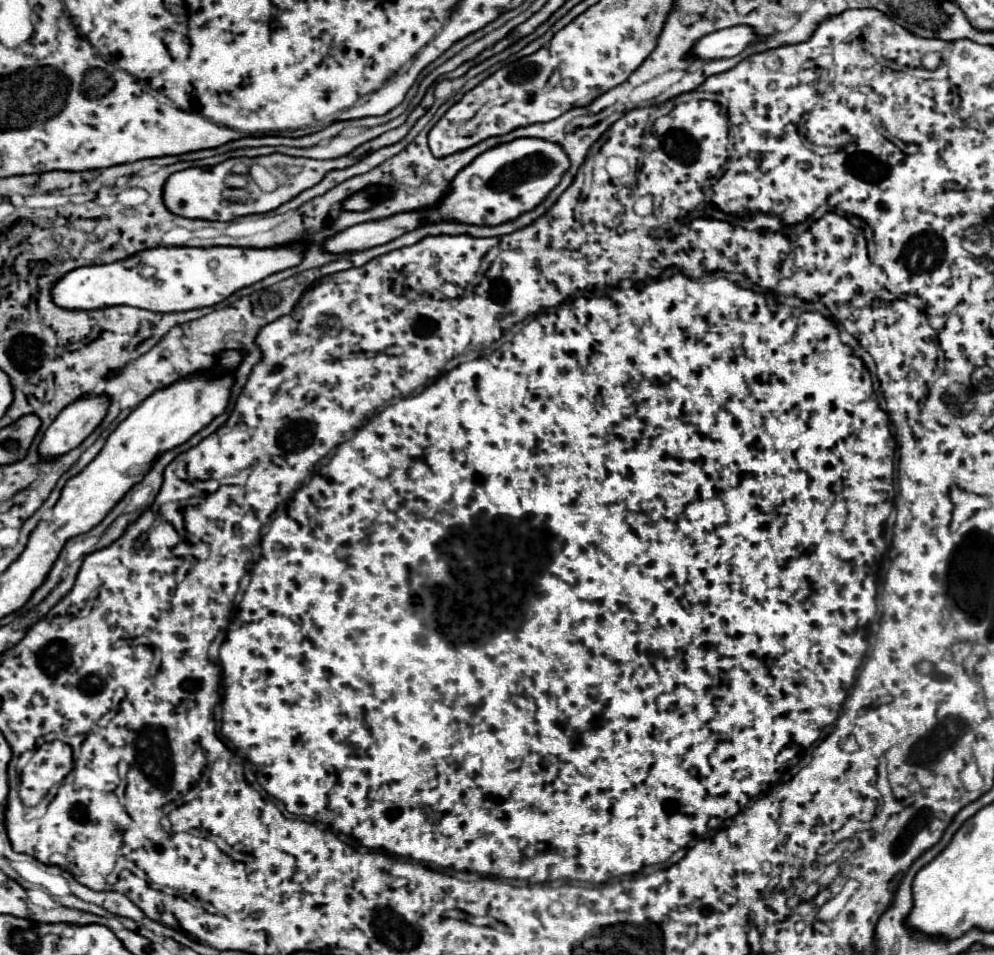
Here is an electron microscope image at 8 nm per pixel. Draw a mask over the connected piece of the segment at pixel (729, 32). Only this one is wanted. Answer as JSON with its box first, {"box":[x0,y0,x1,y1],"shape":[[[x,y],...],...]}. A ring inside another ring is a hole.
{"box":[693,25,761,59],"shape":[[[735,25],[729,29],[721,29],[705,35],[693,47],[693,55],[699,59],[723,59],[735,57],[751,43],[757,43],[761,37],[749,25]]]}

